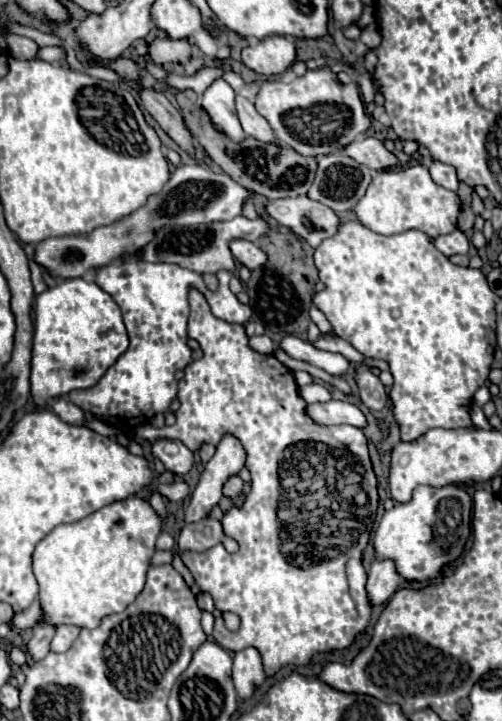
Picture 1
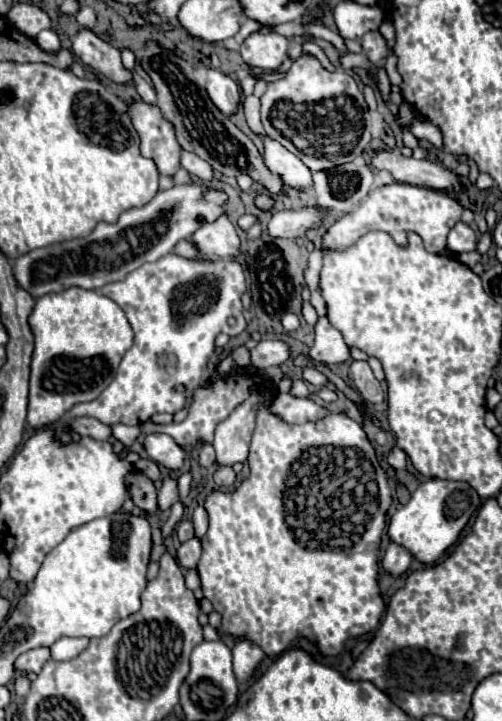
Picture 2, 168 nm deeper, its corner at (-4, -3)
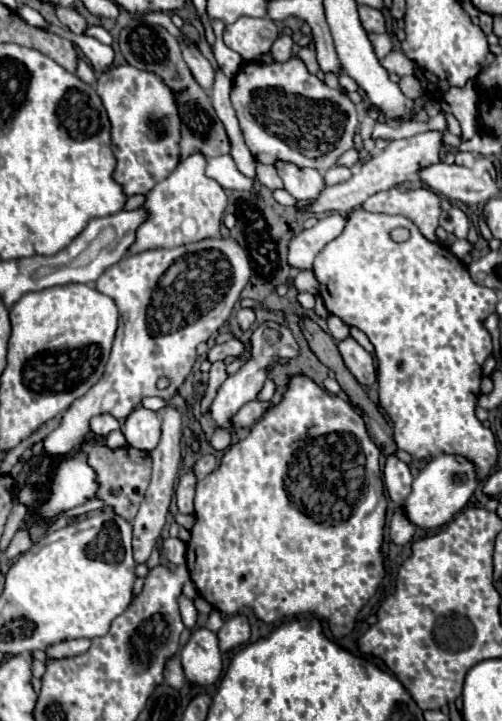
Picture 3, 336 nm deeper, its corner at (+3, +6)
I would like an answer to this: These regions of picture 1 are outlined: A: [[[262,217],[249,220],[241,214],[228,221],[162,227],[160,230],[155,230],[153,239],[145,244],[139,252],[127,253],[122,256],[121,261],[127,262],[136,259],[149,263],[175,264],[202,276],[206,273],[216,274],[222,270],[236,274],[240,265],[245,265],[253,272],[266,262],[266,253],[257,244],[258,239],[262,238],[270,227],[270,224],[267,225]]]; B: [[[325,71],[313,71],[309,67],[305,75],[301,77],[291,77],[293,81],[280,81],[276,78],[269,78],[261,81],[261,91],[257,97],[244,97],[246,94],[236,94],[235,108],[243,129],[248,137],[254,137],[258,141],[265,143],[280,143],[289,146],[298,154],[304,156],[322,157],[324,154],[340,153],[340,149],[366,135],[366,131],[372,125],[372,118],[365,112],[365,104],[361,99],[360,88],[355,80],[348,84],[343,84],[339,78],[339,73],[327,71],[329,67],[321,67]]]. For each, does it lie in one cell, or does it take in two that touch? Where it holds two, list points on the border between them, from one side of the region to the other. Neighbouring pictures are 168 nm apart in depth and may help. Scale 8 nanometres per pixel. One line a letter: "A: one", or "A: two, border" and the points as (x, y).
A: two, border (256, 243), (242, 238), (235, 238), (229, 244), (233, 258), (239, 265)
B: two, border (252, 98), (257, 112), (266, 121), (279, 142)

